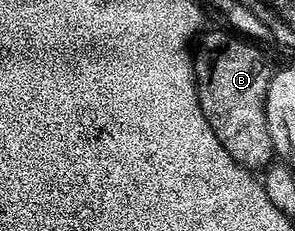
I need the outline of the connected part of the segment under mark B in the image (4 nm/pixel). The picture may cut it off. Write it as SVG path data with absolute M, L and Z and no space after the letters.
M230 32L205 33L199 53L197 49L193 57L201 111L205 119L209 119L209 127L213 127L213 135L217 135L221 147L229 151L236 163L245 169L262 171L276 156L267 126L267 88L272 70L267 69L267 61L258 44Z

